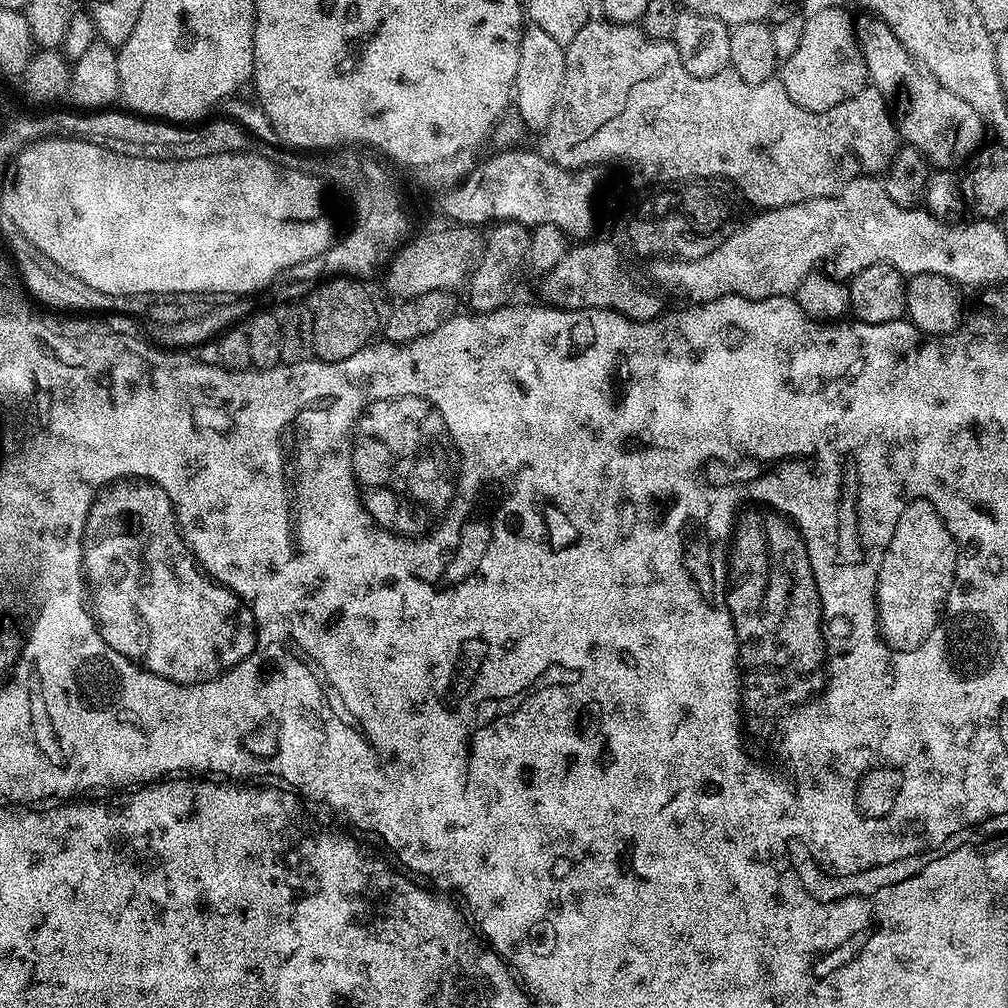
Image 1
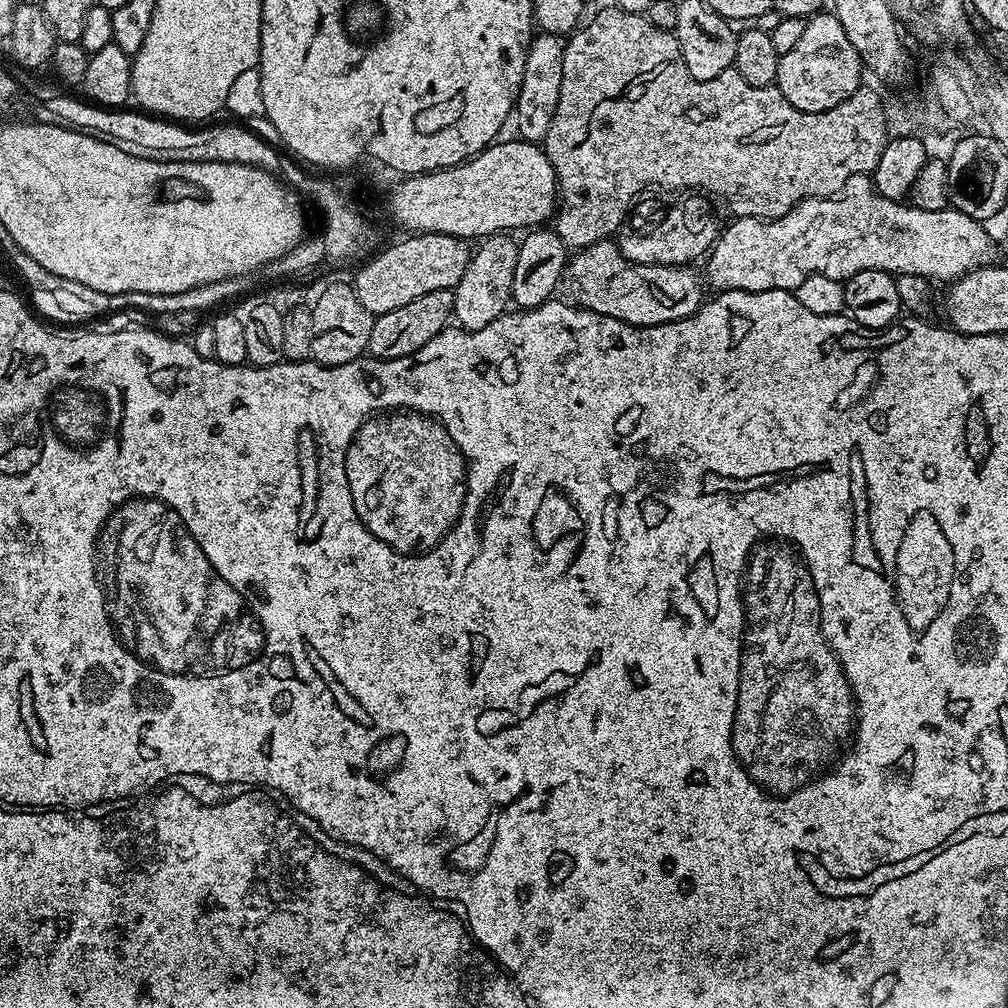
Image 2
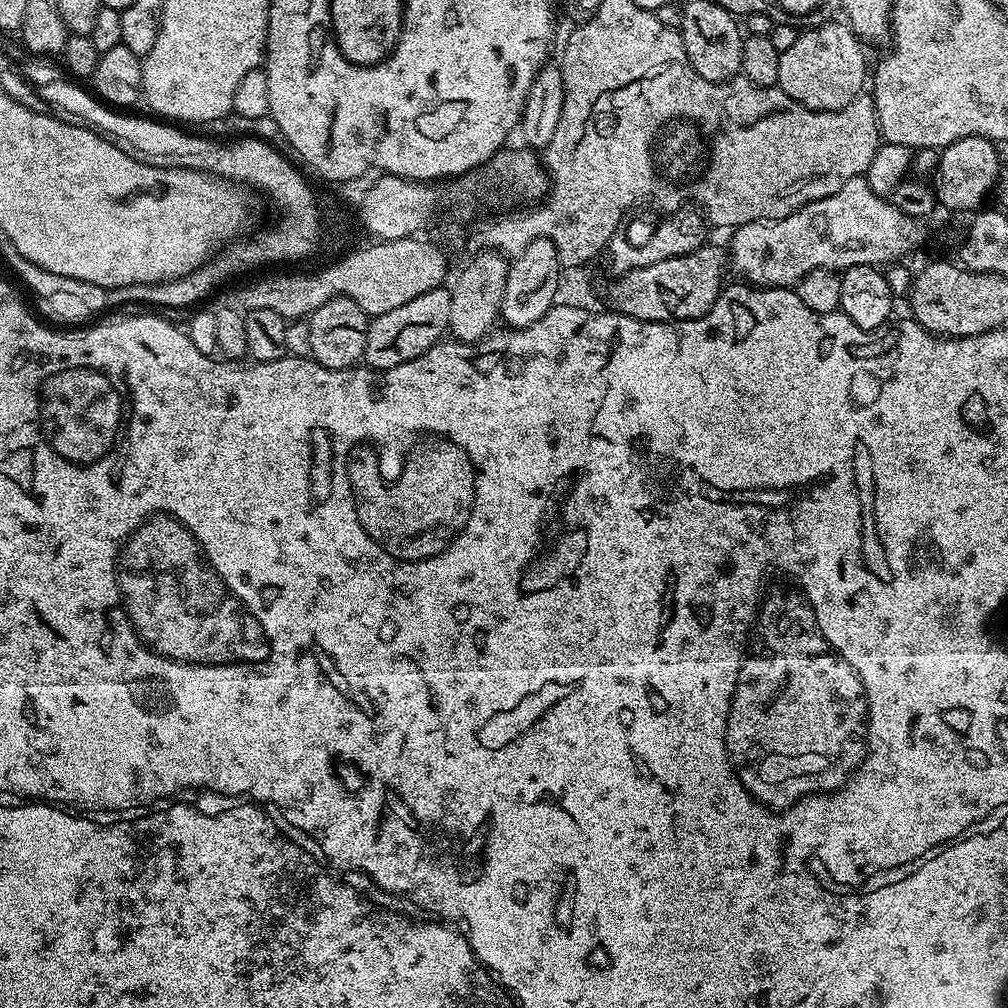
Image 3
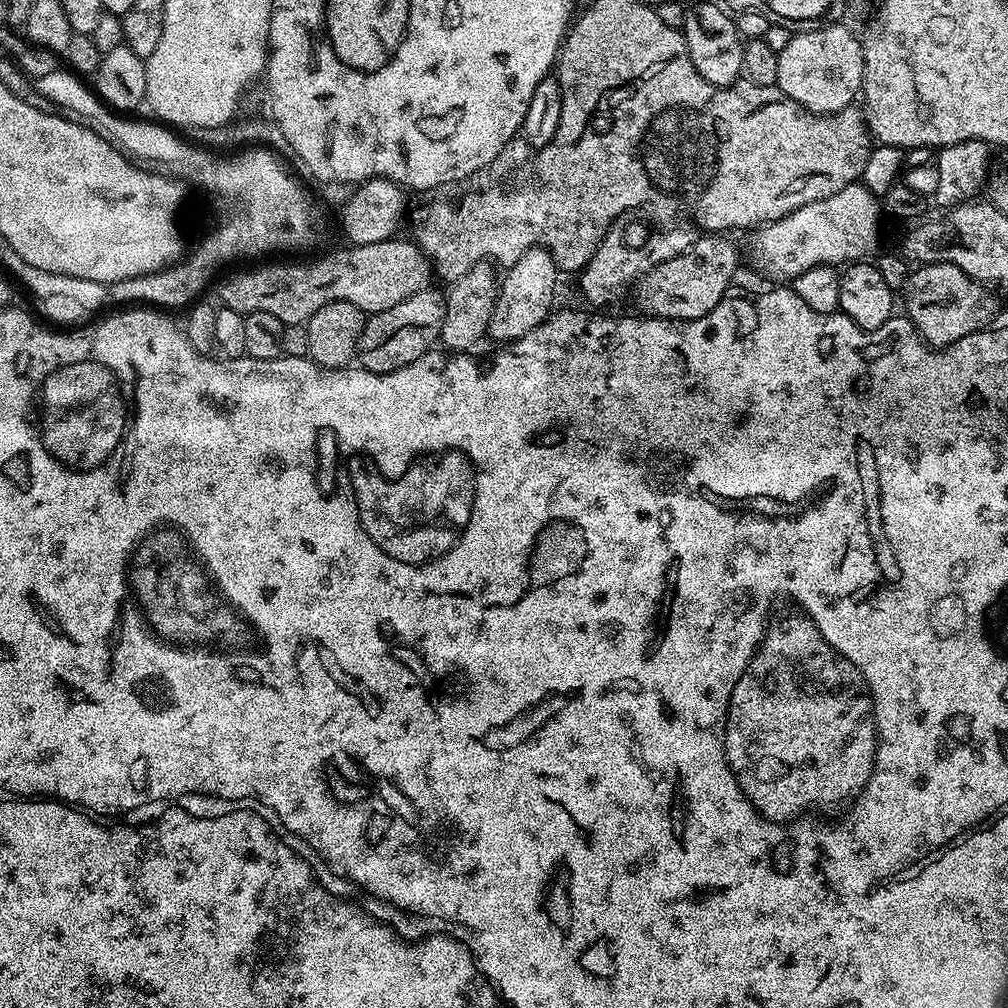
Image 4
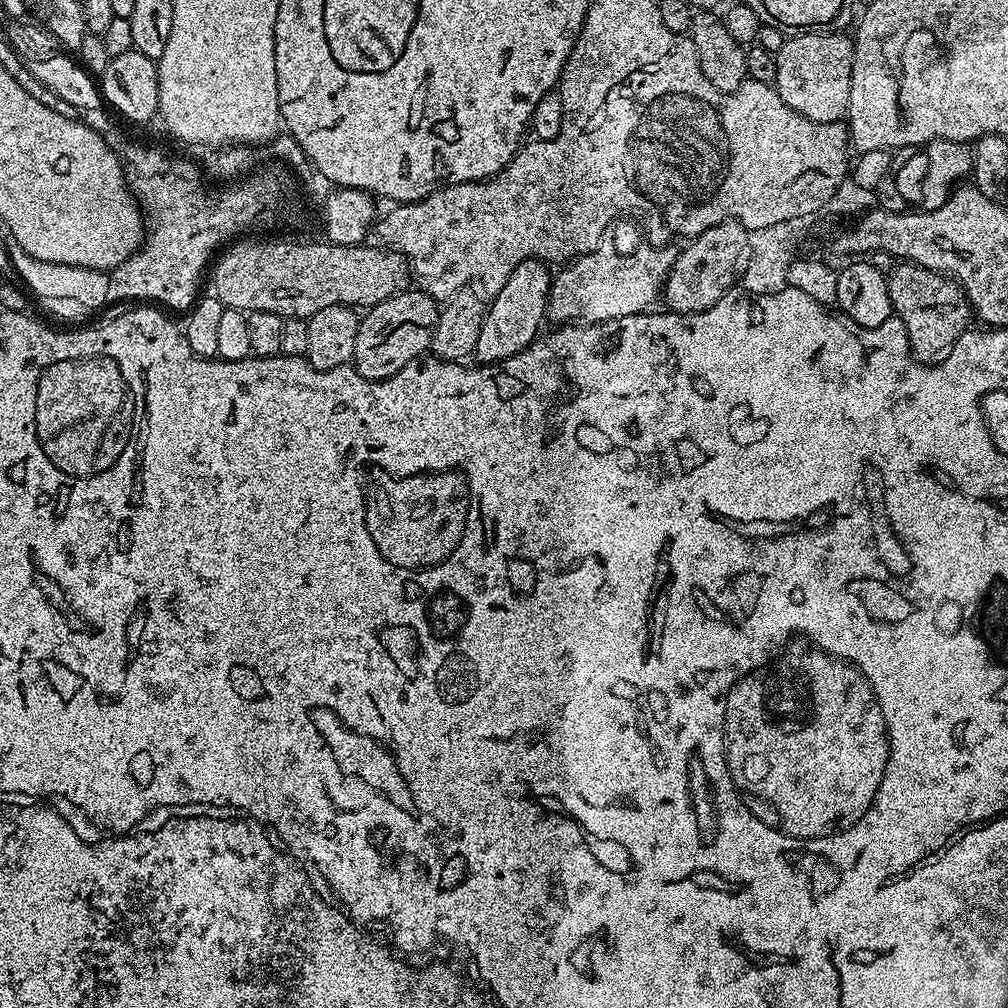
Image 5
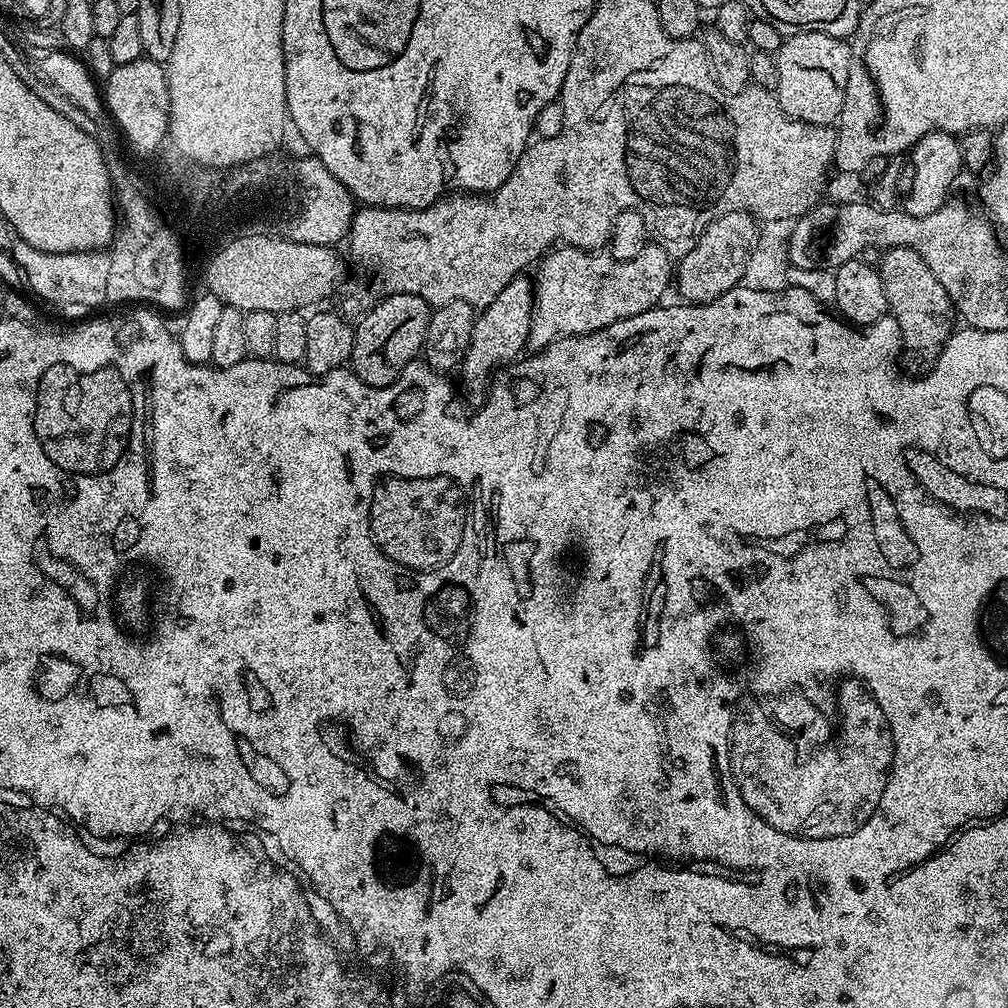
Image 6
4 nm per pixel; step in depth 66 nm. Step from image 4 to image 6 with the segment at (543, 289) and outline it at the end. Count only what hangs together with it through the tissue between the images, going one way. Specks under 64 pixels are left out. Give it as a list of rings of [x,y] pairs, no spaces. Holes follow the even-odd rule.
[[[517,274],[502,290],[502,294],[498,294],[498,298],[490,302],[490,306],[482,309],[474,322],[468,349],[458,365],[458,372],[464,375],[464,388],[468,391],[468,400],[472,406],[484,403],[490,387],[489,377],[513,363],[528,348],[532,307],[536,301],[536,293],[533,281],[529,277],[527,280],[526,277],[527,275]]]

